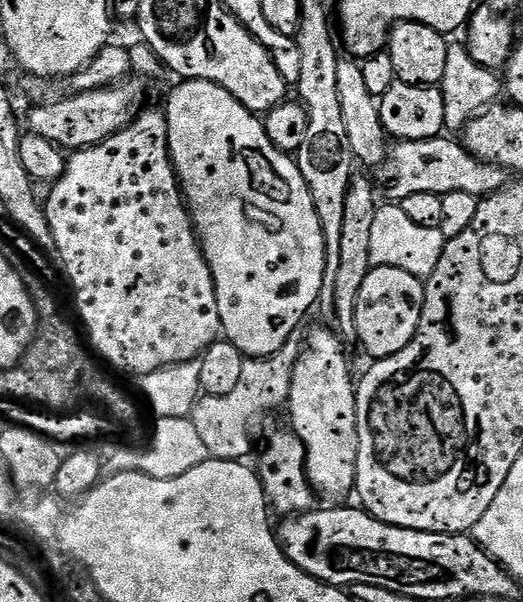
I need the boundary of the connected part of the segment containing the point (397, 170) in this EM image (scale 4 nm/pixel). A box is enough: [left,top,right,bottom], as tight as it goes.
[386,137,494,202]

